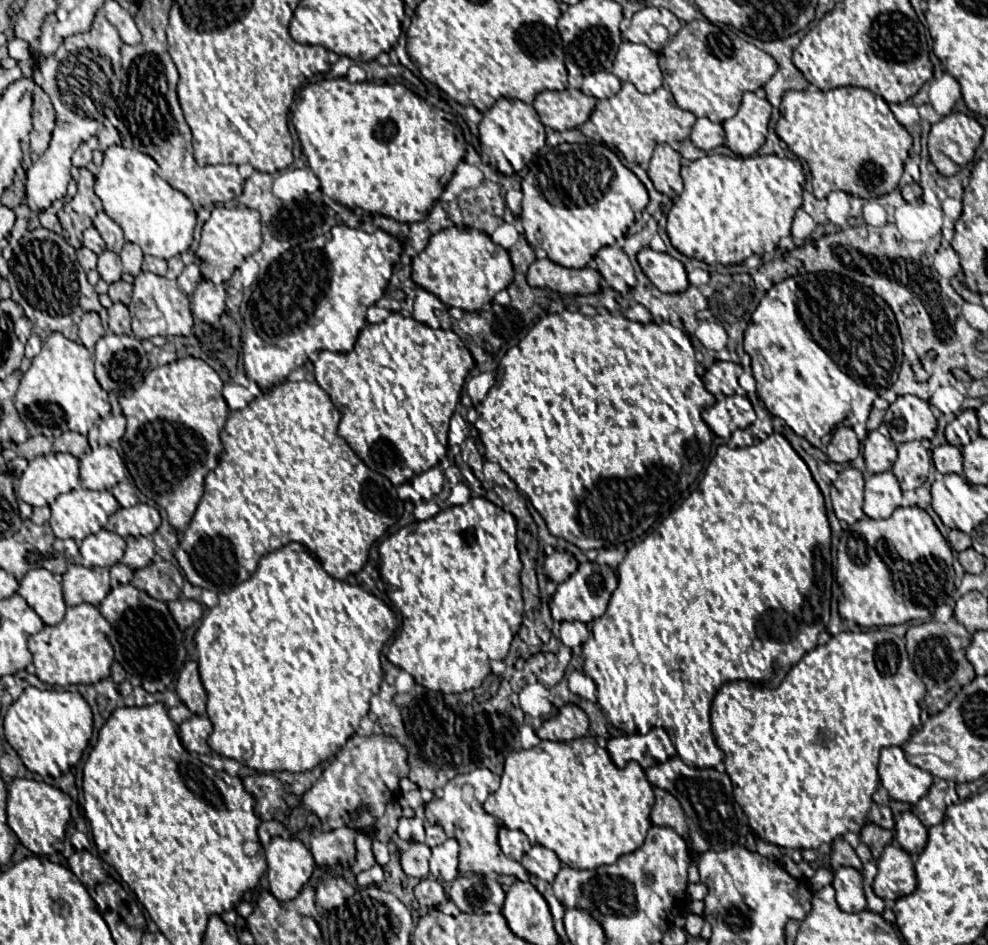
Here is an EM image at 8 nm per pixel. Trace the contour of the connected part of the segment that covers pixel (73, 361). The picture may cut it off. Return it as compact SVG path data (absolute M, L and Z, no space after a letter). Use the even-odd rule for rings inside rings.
M61 332L51 334L41 352L33 358L31 368L23 374L15 394L15 408L29 434L61 436L67 430L87 434L97 418L109 416L111 407L105 390L93 374L93 356L83 344L65 338Z

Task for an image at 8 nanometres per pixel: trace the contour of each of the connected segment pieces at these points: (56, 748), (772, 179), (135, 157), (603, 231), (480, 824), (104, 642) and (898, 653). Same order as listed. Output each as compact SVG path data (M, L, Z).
M29 686L9 706L3 730L7 742L21 756L27 770L39 774L41 778L57 778L63 772L69 772L81 760L93 732L93 716L89 704L79 692L39 690Z
M709 154L709 156L703 156L695 162L687 162L681 166L681 178L683 178L683 192L677 196L677 200L673 202L669 214L667 214L666 232L669 234L669 240L671 244L683 252L685 256L691 256L691 258L697 258L697 260L703 260L711 266L715 264L741 264L743 260L749 258L751 255L763 256L766 252L773 252L777 248L777 242L785 236L791 234L791 220L795 216L795 212L801 208L801 194L803 194L803 180L805 180L805 174L803 174L803 166L799 160L791 160L791 158L779 158L775 154L769 154L769 156L725 156L721 154Z
M123 146L107 148L101 172L95 180L95 194L101 198L107 216L111 216L125 232L125 240L139 244L145 254L169 260L191 246L195 210L187 196L173 190L159 176L159 166L151 156Z
M559 144L547 152L545 160L547 168L541 168L541 174L529 172L521 182L523 199L519 220L525 228L525 238L531 246L541 246L547 258L565 268L589 266L599 248L613 246L617 236L621 236L623 242L627 228L635 222L635 214L643 212L643 206L649 203L647 188L621 164L617 154L603 144Z
M478 766L468 773L458 774L445 784L441 798L433 798L431 802L425 804L425 816L431 824L439 824L448 837L455 838L459 842L459 848L461 848L459 874L493 874L495 872L495 874L517 876L519 880L527 882L529 872L519 862L507 858L497 844L499 822L495 820L495 816L483 810L483 802L499 786L500 776L483 766Z
M79 604L67 608L67 614L59 624L45 626L41 632L29 638L33 664L37 660L37 678L53 686L95 684L107 678L111 674L113 646L103 631L112 630L111 624L91 604Z
M869 630L869 632L839 632L831 636L831 640L823 646L817 646L813 652L805 654L799 664L795 664L783 682L777 688L765 688L765 686L753 686L753 682L747 680L735 680L735 682L725 682L713 704L711 704L711 726L713 726L713 736L717 740L717 746L725 752L725 768L727 774L733 782L733 796L743 808L743 812L749 818L749 826L765 840L781 848L813 848L817 850L821 844L831 844L837 836L843 836L845 832L859 832L863 824L867 822L869 806L873 804L871 796L879 786L879 774L877 774L877 764L879 764L879 750L885 746L899 746L907 742L917 730L921 730L921 702L925 696L925 684L923 680L915 674L909 656L905 652L905 642L887 632L887 630Z

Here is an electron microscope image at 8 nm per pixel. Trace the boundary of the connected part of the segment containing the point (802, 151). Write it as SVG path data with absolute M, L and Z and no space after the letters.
M843 86L833 90L787 90L781 98L777 136L807 162L812 176L813 195L826 198L835 186L861 198L877 198L897 188L903 162L911 148L911 134L895 120L887 102L877 94Z

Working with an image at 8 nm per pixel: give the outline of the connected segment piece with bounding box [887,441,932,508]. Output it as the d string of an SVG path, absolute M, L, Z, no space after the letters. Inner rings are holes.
M920 441L897 444L897 460L892 469L887 472L895 474L895 480L899 480L901 488L901 506L919 506L919 486L927 484L927 477L931 467L931 452L923 448Z

